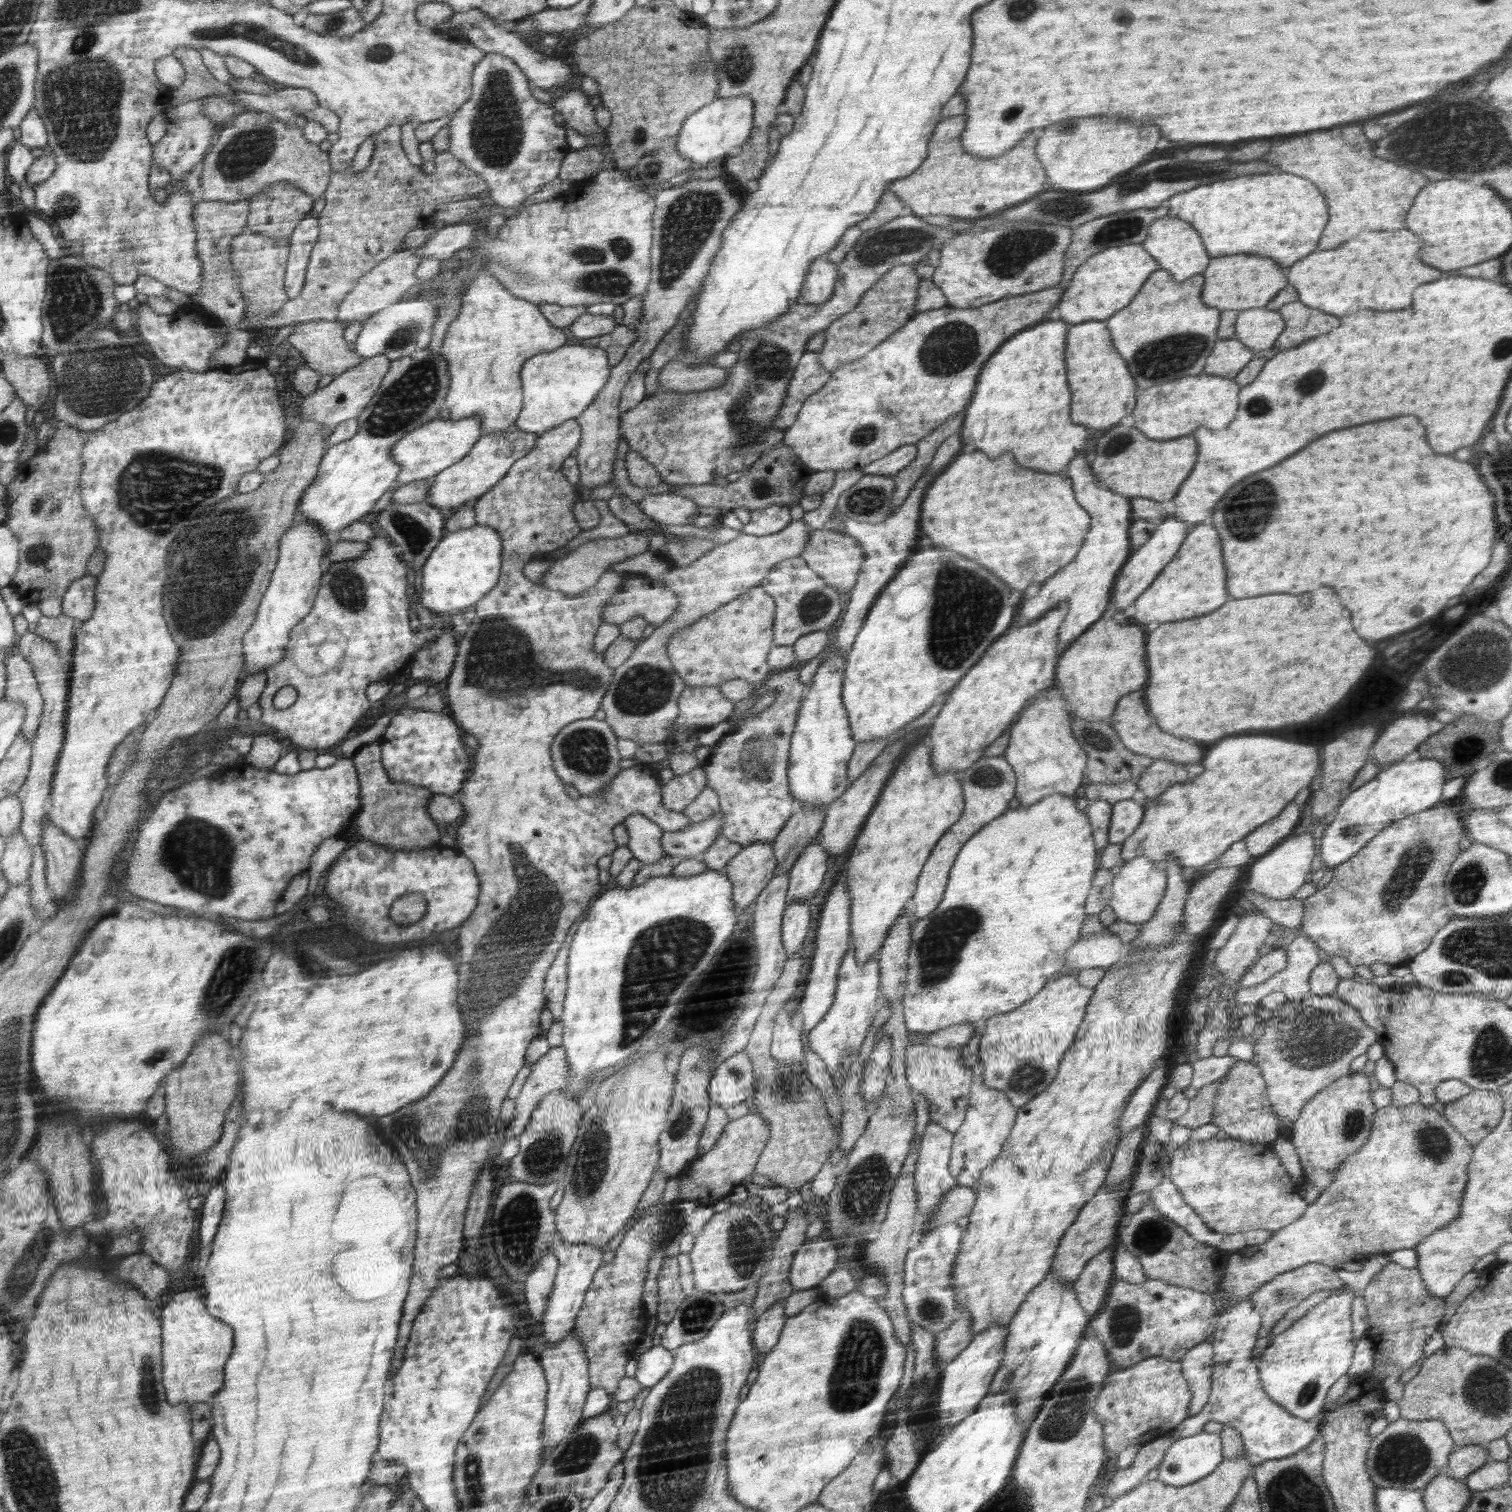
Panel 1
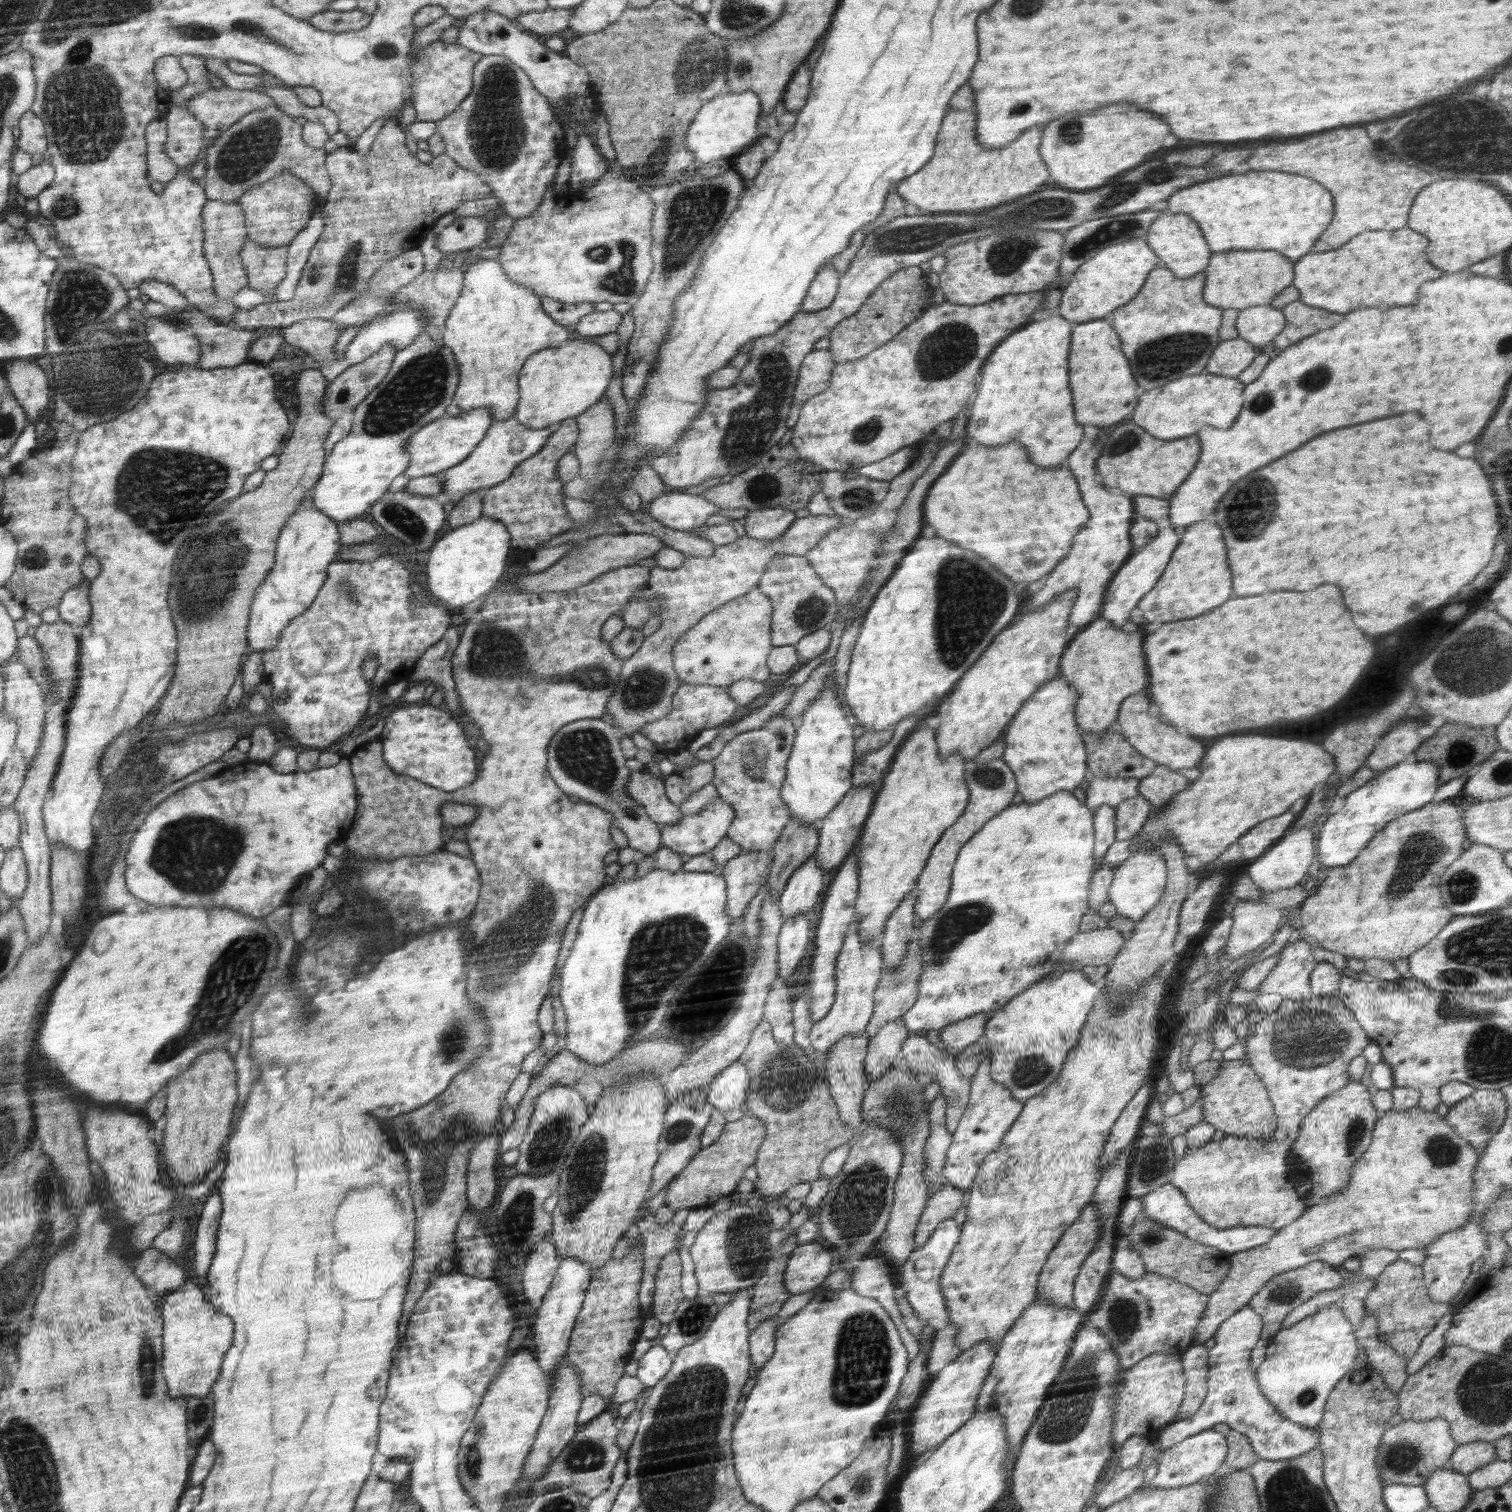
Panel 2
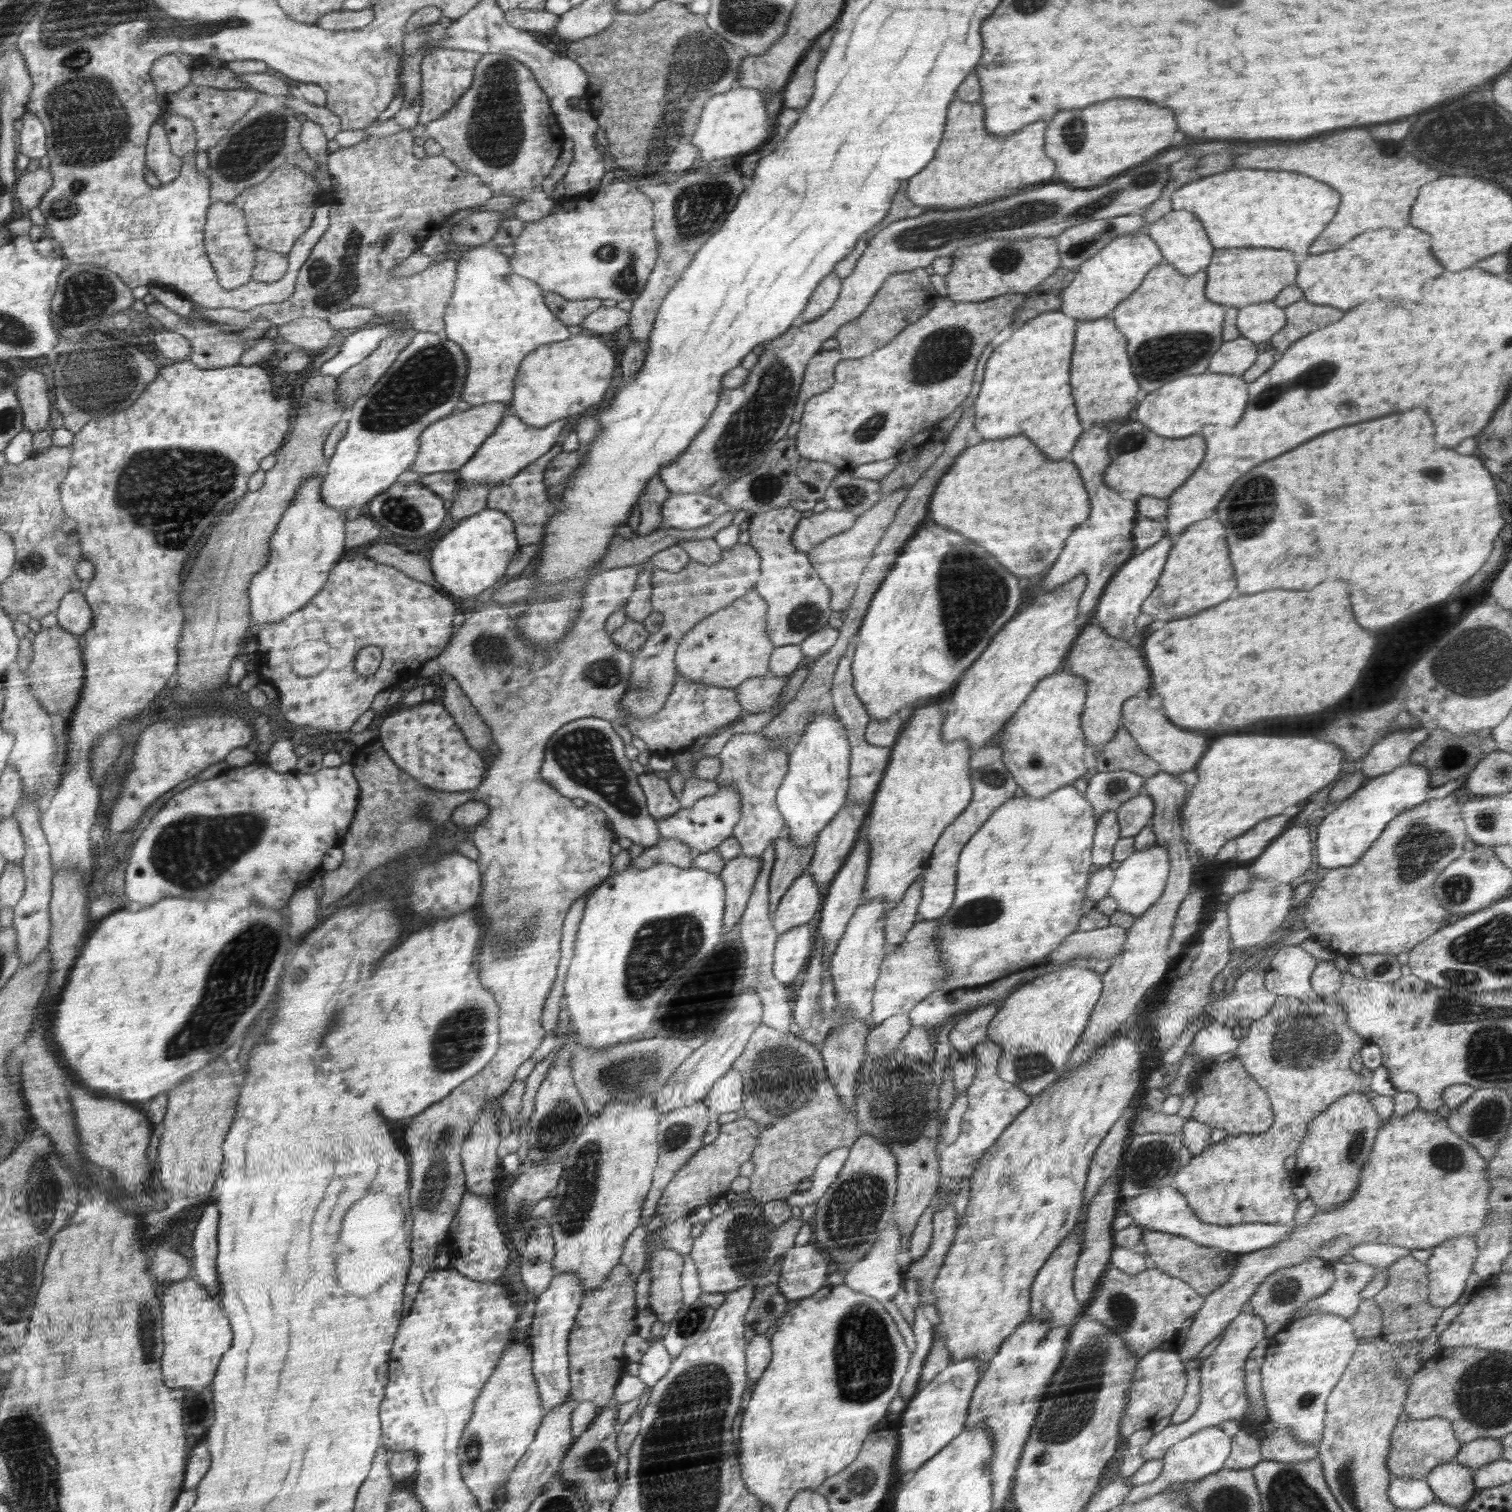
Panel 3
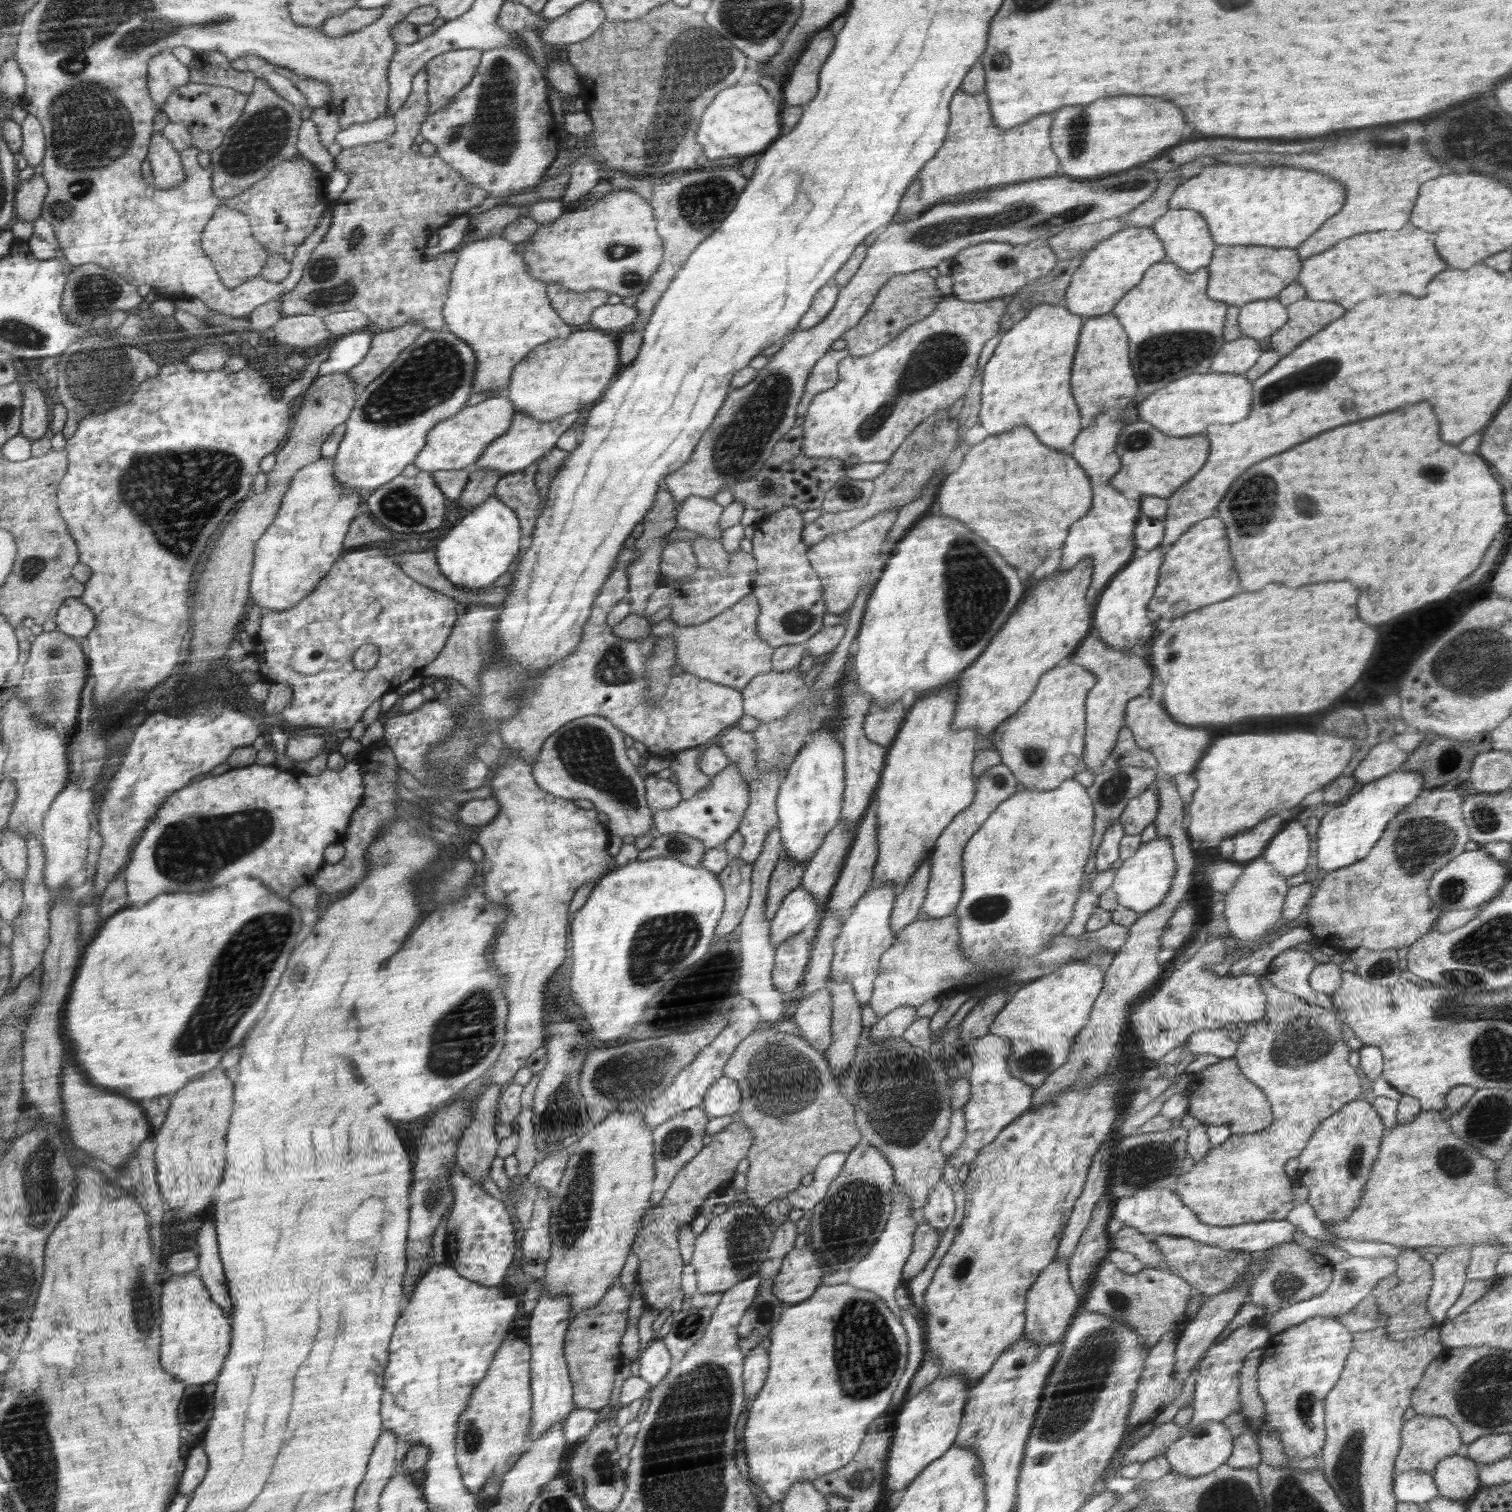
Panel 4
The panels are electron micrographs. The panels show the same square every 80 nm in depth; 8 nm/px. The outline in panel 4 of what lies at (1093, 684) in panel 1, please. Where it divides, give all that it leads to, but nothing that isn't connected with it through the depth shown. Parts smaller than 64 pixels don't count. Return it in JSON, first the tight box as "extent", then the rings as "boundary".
{"extent":[1072,628,1154,771],"boundary":[[[1094,628],[1079,642],[1072,654],[1078,666],[1083,666],[1096,677],[1096,684],[1085,700],[1085,748],[1083,762],[1086,768],[1100,771],[1104,760],[1112,754],[1120,729],[1124,727],[1125,710],[1129,700],[1149,692],[1154,670],[1136,653],[1117,651],[1100,640]]]}

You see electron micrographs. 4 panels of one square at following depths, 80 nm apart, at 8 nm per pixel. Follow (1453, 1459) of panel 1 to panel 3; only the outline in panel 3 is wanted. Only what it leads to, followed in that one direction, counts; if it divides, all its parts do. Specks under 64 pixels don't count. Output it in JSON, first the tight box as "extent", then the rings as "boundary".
{"extent":[1455,1438,1503,1469],"boundary":[[[1481,1438],[1469,1443],[1463,1443],[1456,1453],[1455,1461],[1479,1469],[1485,1464],[1503,1458],[1501,1438]]]}

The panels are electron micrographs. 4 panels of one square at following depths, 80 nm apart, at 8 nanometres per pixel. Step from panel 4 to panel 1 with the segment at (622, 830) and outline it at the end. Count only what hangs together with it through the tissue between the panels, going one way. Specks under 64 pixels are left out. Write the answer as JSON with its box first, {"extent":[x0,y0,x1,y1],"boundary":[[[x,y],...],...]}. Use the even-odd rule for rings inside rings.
{"extent":[551,717,663,865],"boundary":[[[594,717],[575,720],[568,724],[551,745],[551,757],[555,760],[560,781],[572,785],[582,796],[602,796],[604,788],[611,786],[611,780],[622,774],[619,766],[622,758],[618,754],[617,737],[606,720]],[[635,812],[624,819],[624,825],[629,832],[627,843],[634,859],[643,865],[655,864],[663,859],[662,836],[663,828],[649,819],[644,813]]]}

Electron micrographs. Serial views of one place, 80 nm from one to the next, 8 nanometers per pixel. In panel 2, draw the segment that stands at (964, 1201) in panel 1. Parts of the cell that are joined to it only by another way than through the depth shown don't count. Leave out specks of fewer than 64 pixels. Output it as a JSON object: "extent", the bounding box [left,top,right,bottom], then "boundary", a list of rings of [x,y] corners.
{"extent":[913,1186,965,1250],"boundary":[[[943,1186],[927,1200],[919,1227],[916,1228],[916,1240],[913,1250],[918,1250],[934,1233],[939,1223],[954,1217],[958,1209],[964,1205],[965,1189],[954,1186]]]}

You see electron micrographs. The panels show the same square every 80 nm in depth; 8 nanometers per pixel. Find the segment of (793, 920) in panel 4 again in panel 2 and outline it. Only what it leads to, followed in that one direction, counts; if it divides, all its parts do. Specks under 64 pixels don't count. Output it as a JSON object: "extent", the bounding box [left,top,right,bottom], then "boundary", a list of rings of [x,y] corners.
{"extent":[780,854,824,924],"boundary":[[[814,854],[790,876],[785,889],[780,894],[781,924],[795,916],[810,912],[810,908],[818,902],[822,884],[824,884],[824,872],[820,870]]]}

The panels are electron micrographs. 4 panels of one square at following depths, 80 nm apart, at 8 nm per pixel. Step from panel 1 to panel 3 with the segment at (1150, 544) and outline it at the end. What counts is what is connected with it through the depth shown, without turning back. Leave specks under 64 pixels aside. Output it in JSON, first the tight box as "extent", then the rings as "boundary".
{"extent":[1090,532,1172,641],"boundary":[[[1166,532],[1156,544],[1143,550],[1140,554],[1130,557],[1103,589],[1103,595],[1100,597],[1095,614],[1090,621],[1098,623],[1103,631],[1106,631],[1111,637],[1124,639],[1125,641],[1140,641],[1140,635],[1148,632],[1148,629],[1140,630],[1136,627],[1134,621],[1136,616],[1141,613],[1141,604],[1156,588],[1171,548],[1172,540]]]}

